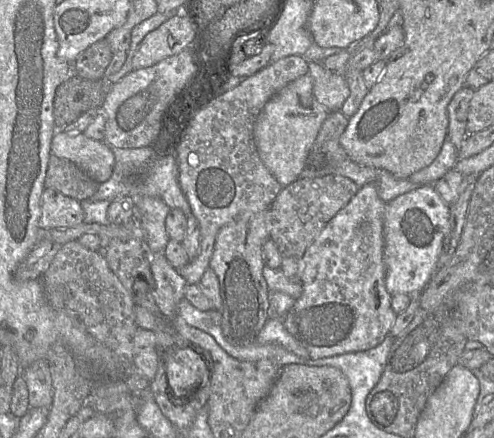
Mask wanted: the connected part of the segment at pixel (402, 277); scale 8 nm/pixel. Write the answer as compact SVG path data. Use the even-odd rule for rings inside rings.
M432 185L402 194L386 204L384 214L385 285L391 296L421 293L437 269L444 240L451 228L450 209Z

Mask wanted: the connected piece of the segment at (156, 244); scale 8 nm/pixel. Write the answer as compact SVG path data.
M133 196L133 205L139 209L135 210L134 218L139 227L143 230L143 239L147 242L153 252L164 252L165 246L170 239L166 232L165 220L170 207L159 197Z

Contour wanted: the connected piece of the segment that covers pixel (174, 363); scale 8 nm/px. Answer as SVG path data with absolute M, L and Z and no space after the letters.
M170 348L164 352L163 359L168 383L175 396L183 395L183 387L198 390L210 378L206 362L191 348Z

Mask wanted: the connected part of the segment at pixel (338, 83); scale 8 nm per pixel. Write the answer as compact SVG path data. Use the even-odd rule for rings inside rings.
M308 61L308 69L316 100L329 112L340 111L350 94L344 76L327 70L322 62Z

